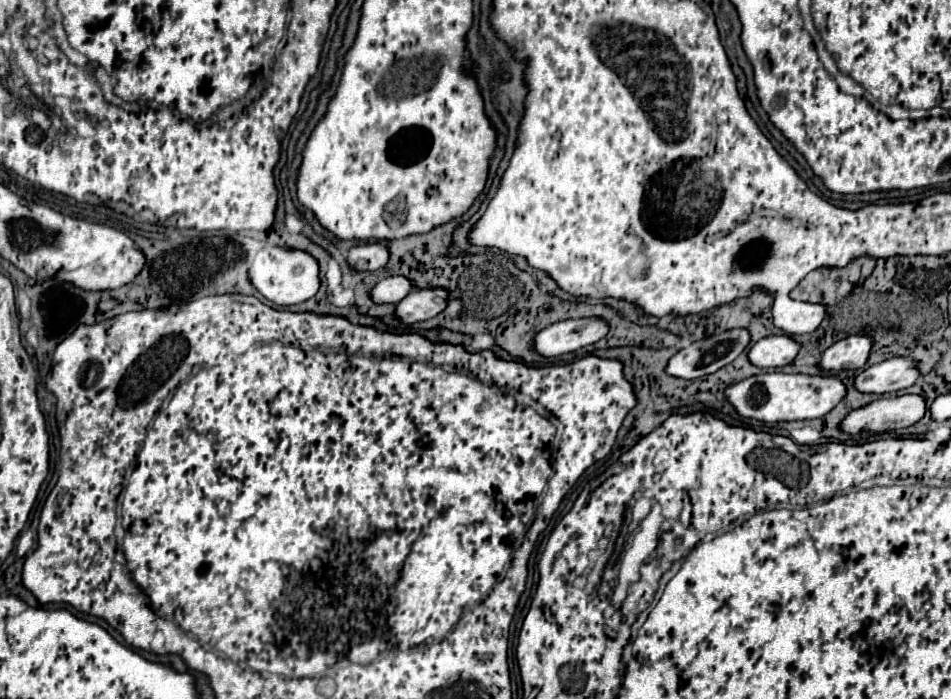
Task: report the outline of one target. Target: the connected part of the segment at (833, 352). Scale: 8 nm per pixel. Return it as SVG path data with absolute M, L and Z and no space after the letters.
M848 335L828 347L820 359L822 369L840 371L840 369L860 369L866 365L874 341L868 335Z

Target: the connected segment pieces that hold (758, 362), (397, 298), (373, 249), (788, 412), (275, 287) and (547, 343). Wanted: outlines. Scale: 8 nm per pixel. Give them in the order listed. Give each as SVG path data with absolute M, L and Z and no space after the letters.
M770 335L752 345L748 359L756 367L784 367L796 359L800 347L802 345L788 335Z
M394 275L382 279L370 293L374 303L400 303L408 293L412 293L416 287L414 283L404 275Z
M364 243L356 245L348 253L348 263L358 271L376 271L386 267L390 259L390 249L384 243Z
M760 373L726 389L728 401L742 417L752 417L764 423L818 419L832 411L844 397L846 385L836 375L804 375L804 373Z
M266 245L254 259L250 271L248 271L252 285L270 301L276 305L296 305L310 297L314 297L320 289L320 267L318 261L302 251L302 249L290 249L290 247L278 247L278 245Z
M600 317L558 321L536 335L536 351L544 357L572 353L580 347L600 341L602 337L606 337L608 329L608 323Z

